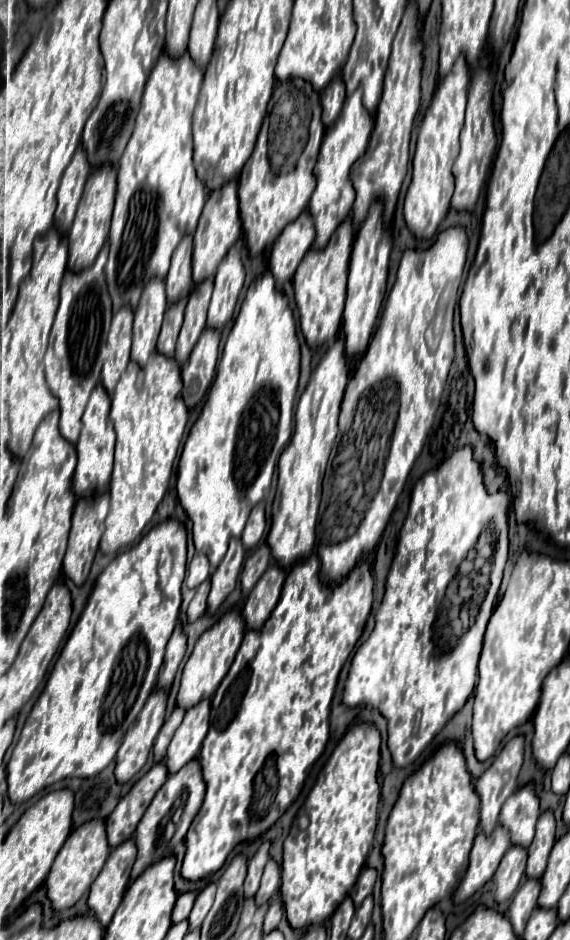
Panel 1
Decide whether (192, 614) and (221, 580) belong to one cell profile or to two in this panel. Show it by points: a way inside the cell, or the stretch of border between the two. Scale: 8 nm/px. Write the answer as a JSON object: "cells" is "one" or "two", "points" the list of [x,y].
{"cells":"two","points":[[207,613],[207,600],[210,592],[210,579]]}

